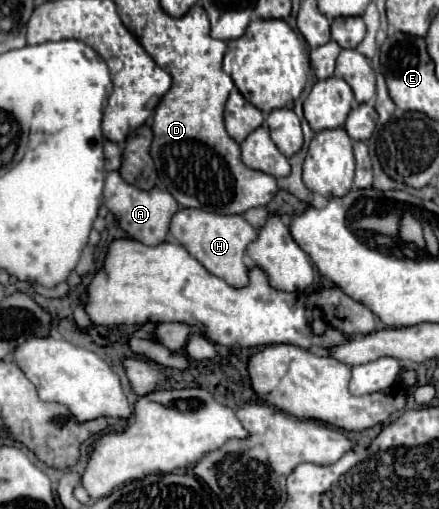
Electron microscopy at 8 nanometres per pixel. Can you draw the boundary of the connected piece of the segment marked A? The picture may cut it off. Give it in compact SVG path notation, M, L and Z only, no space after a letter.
M110 171L106 175L106 185L104 185L104 205L116 215L120 221L120 227L136 241L144 245L158 245L166 239L168 225L172 215L178 211L178 203L168 191L160 191L154 187L152 191L142 191L136 189L134 185L126 183L118 171Z

